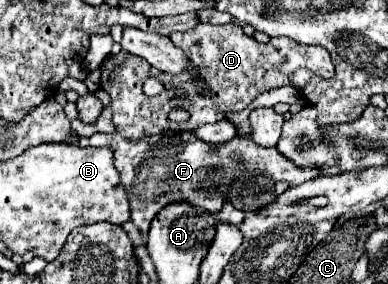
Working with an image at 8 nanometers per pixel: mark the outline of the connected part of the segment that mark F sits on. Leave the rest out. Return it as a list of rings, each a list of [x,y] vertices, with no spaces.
[[[164,130],[162,134],[152,134],[140,138],[140,142],[132,142],[122,138],[118,132],[114,134],[94,134],[90,138],[90,146],[110,146],[114,150],[114,162],[120,172],[122,184],[128,190],[132,222],[136,228],[146,234],[152,218],[170,202],[178,198],[186,198],[192,204],[200,196],[200,190],[208,190],[218,194],[224,202],[230,192],[230,182],[234,172],[246,170],[262,170],[272,182],[288,182],[290,186],[298,186],[306,180],[318,178],[320,170],[316,166],[296,166],[286,156],[282,156],[276,148],[262,148],[250,138],[234,138],[224,146],[212,150],[210,144],[196,138],[192,132],[172,132]]]

